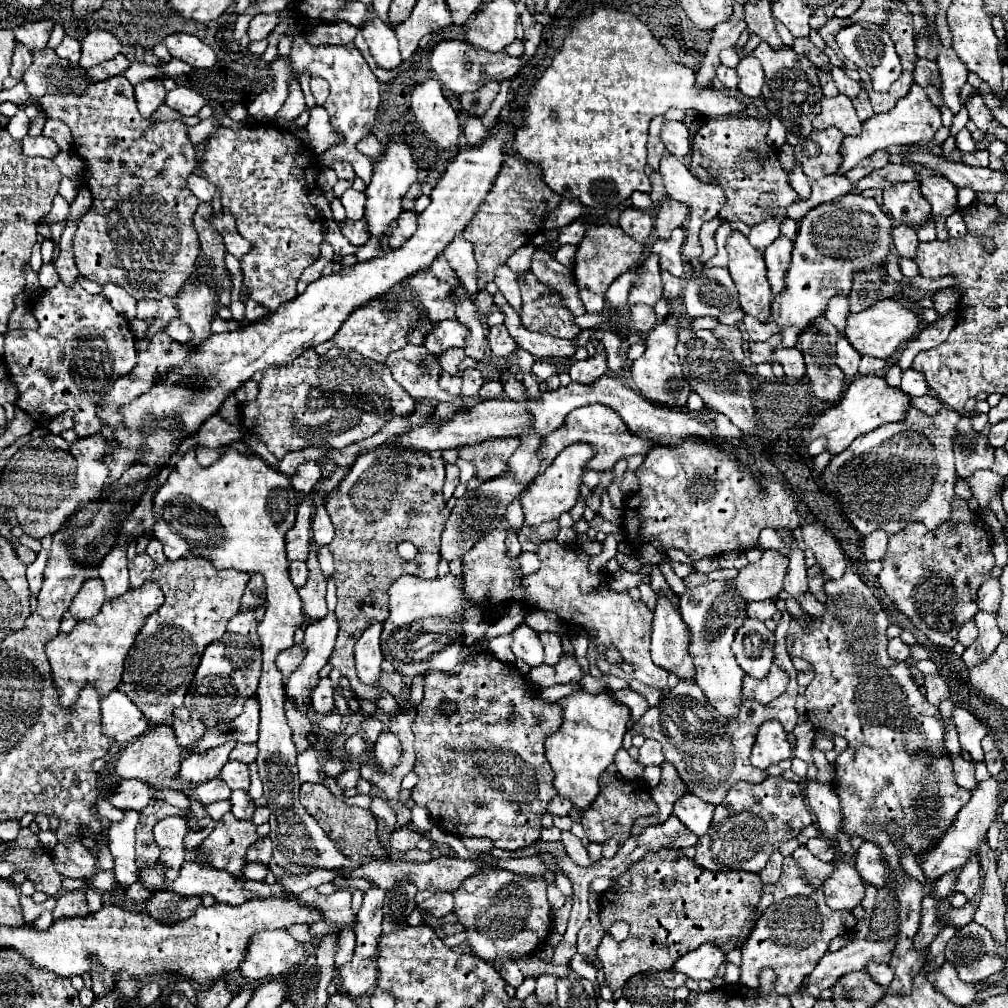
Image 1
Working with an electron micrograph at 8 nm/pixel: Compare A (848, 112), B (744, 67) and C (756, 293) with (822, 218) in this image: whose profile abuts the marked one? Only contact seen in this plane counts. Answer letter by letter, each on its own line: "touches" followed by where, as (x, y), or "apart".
A: apart
B: apart
C: touches (768, 315)

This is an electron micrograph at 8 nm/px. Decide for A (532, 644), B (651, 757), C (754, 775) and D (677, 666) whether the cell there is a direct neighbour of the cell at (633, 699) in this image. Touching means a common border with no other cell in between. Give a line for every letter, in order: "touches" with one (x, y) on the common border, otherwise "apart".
A: apart
B: apart
C: touches (641, 716)
D: apart

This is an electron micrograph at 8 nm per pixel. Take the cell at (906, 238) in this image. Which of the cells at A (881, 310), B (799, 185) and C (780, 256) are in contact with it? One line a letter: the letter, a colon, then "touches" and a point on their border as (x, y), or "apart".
A: apart
B: apart
C: apart

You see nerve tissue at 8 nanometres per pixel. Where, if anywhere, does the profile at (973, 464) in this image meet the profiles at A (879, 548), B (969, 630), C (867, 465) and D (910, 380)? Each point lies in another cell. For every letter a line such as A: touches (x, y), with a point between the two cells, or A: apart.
A: apart
B: apart
C: touches (953, 455)
D: apart

